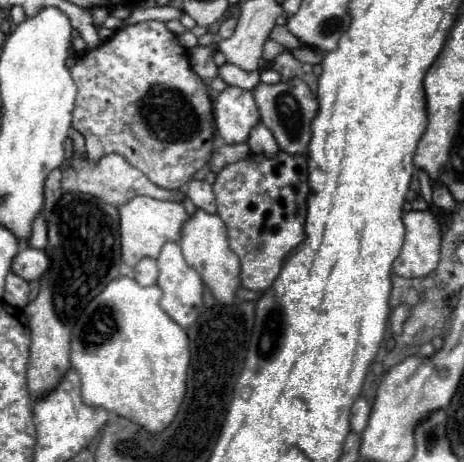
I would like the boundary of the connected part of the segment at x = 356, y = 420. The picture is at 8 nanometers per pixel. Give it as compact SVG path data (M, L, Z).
M363 396L357 398L353 408L351 408L351 430L361 434L365 430L365 426L367 426L369 414L371 414L371 404Z

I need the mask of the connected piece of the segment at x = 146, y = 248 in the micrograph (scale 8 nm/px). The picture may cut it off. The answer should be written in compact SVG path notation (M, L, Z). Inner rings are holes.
M133 196L127 204L119 208L121 218L121 258L125 264L135 266L141 258L157 258L165 242L177 242L181 236L181 226L189 218L183 204L175 200L155 200L149 196Z

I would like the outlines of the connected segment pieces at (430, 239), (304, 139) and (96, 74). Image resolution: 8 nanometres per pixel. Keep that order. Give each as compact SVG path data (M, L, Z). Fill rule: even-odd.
M431 210L403 214L405 242L393 262L393 272L401 278L421 278L439 264L441 228Z
M289 80L279 84L263 84L259 82L253 88L253 96L261 114L261 122L273 132L279 148L287 154L303 154L307 152L307 144L311 140L311 120L317 114L317 100L311 94L309 86L303 80Z
M149 20L115 30L109 40L101 42L99 48L85 52L73 64L71 76L77 84L73 128L85 136L89 160L97 162L111 152L121 154L153 184L167 190L181 190L181 178L183 184L187 184L193 174L209 162L217 136L211 94L207 84L193 72L187 50L179 44L177 36L165 26L165 22ZM143 110L155 110L155 130L145 120Z

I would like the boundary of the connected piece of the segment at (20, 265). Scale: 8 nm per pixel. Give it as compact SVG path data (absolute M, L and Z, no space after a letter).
M23 248L15 258L13 258L13 266L11 272L17 274L19 278L31 282L43 276L43 272L47 270L49 260L45 256L43 250L35 250L35 248Z

